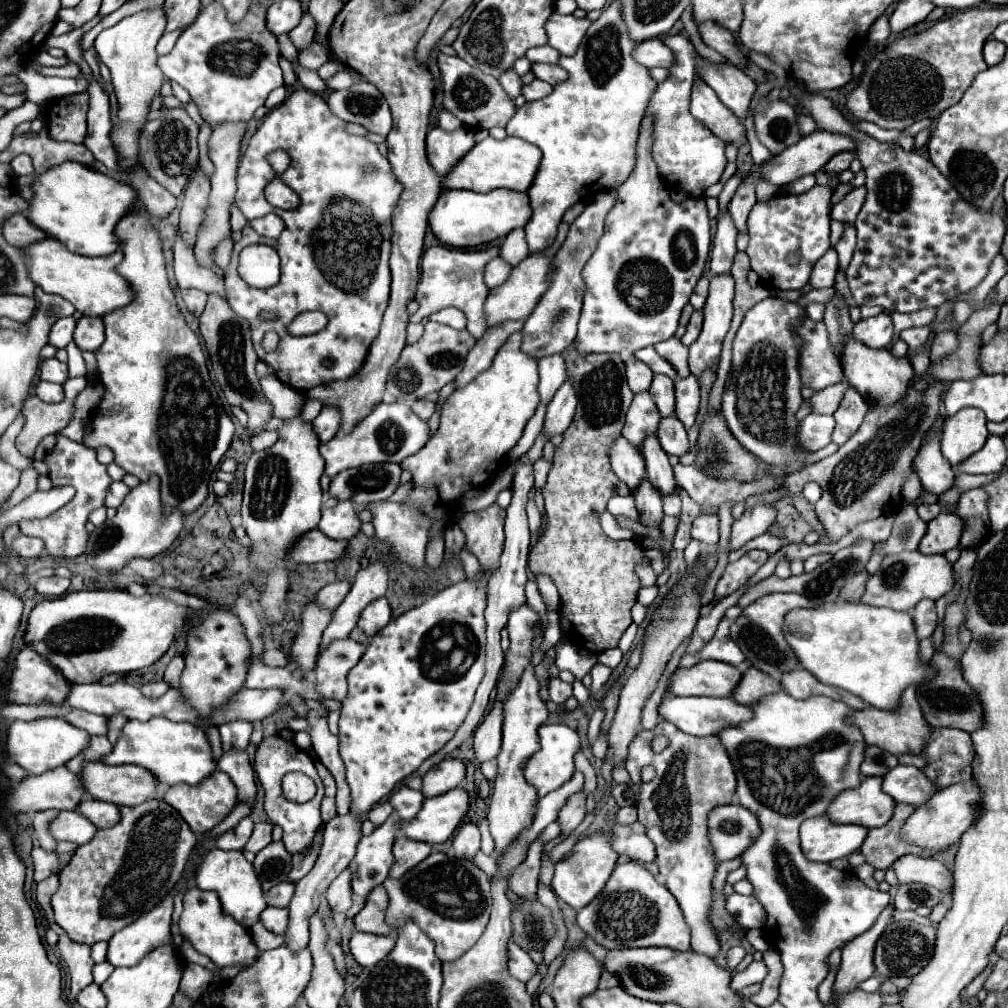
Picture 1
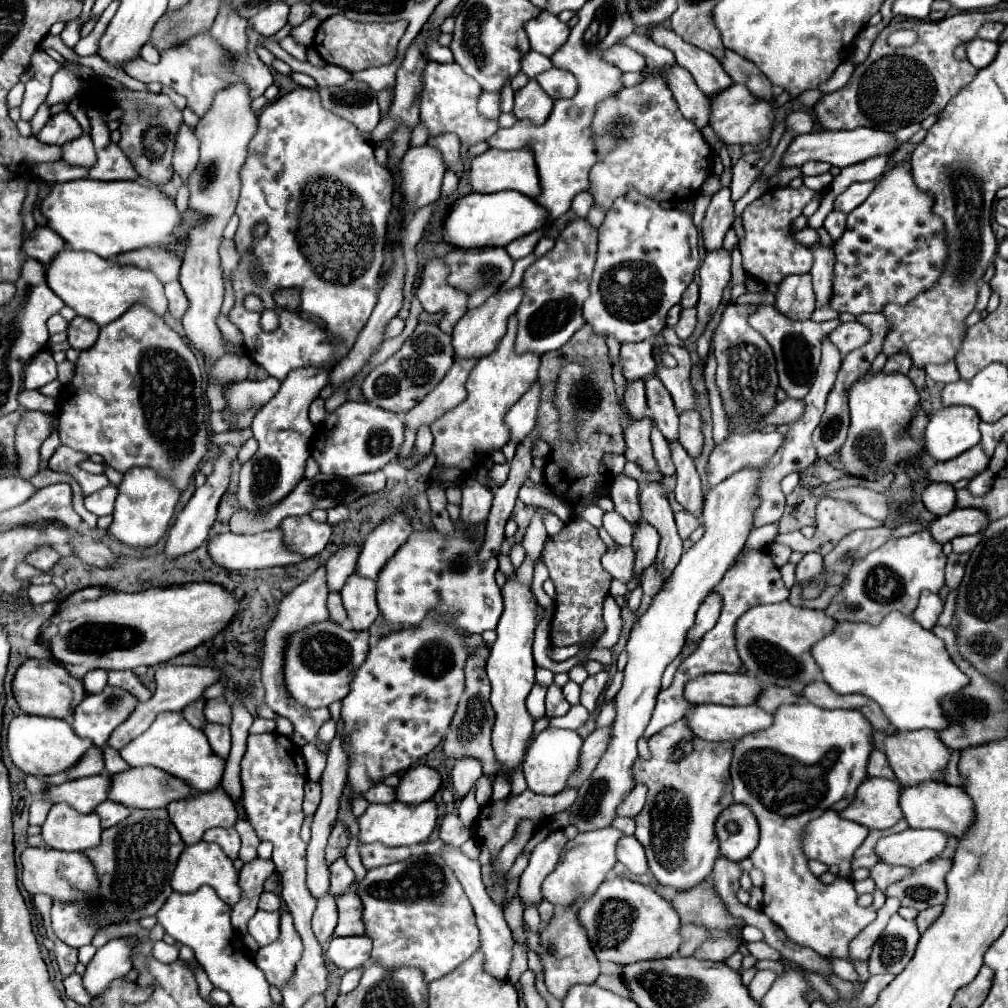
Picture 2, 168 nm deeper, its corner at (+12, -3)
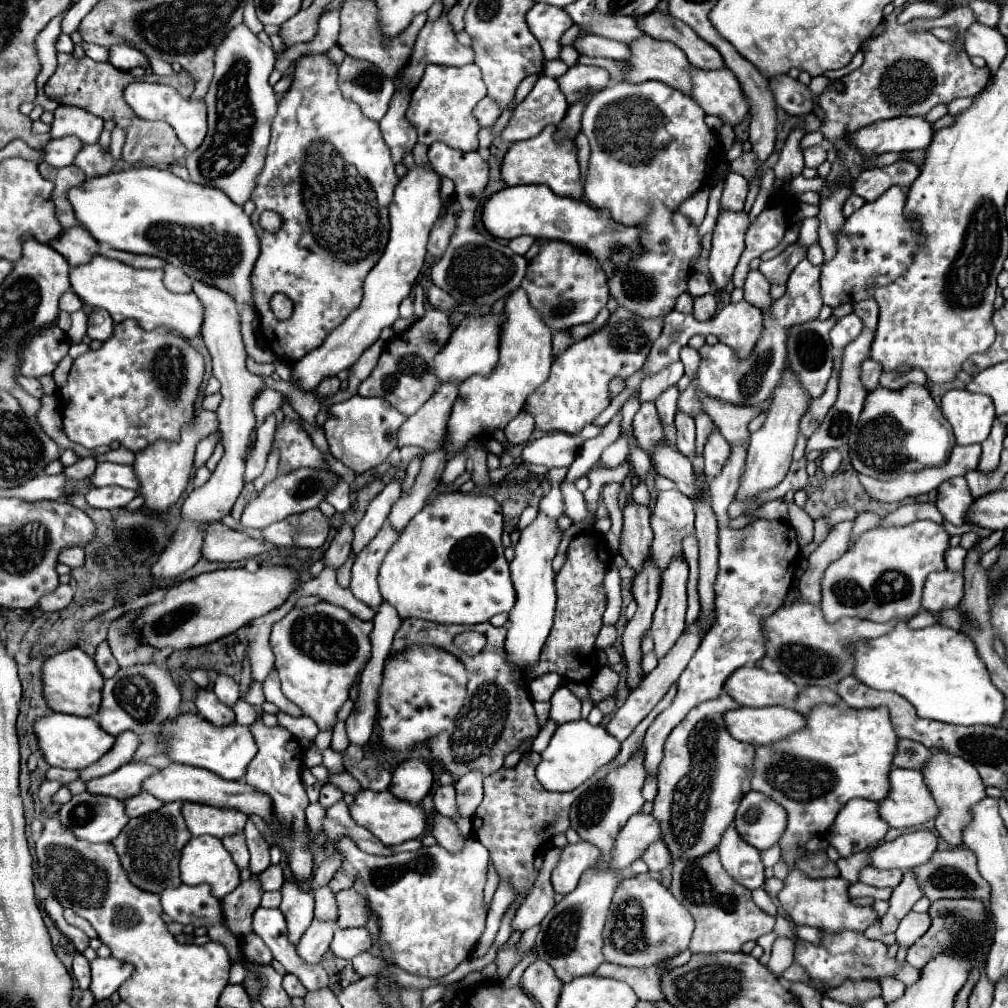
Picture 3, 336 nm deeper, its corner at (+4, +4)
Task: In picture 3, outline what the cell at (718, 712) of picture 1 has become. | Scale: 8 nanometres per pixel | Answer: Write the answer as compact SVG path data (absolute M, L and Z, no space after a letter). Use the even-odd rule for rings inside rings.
M738 707L724 713L728 733L750 745L766 745L778 741L804 727L804 717L788 707Z

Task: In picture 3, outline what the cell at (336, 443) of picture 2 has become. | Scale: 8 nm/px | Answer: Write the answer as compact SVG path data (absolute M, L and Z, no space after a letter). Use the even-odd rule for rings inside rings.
M354 395L348 401L330 407L328 421L322 429L326 433L326 441L330 445L332 455L354 473L364 473L384 463L386 457L396 449L398 429L404 419L406 417L398 409L392 409L392 405L388 405L388 401L380 397Z

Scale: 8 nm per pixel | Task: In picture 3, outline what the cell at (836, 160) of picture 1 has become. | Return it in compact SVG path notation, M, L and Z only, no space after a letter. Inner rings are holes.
M816 145L816 147L810 147L808 151L804 151L804 161L806 161L806 167L818 167L826 161L826 149L822 145Z

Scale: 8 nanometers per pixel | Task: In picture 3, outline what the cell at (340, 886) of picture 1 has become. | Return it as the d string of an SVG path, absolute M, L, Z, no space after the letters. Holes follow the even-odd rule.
M314 917L312 925L298 943L298 955L308 963L320 963L320 957L330 947L334 929L336 929L336 921L316 921Z

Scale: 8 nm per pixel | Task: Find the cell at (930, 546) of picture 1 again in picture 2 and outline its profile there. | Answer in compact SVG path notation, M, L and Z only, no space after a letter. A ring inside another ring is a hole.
M954 508L950 514L930 522L928 530L940 544L944 544L962 534L984 532L988 524L990 524L990 518L980 508Z

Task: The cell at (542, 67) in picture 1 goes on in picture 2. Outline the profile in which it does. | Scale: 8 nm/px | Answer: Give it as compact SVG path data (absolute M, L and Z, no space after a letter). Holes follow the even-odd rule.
M550 68L550 72L540 74L536 80L552 100L572 98L578 90L578 80L568 70L560 68Z

